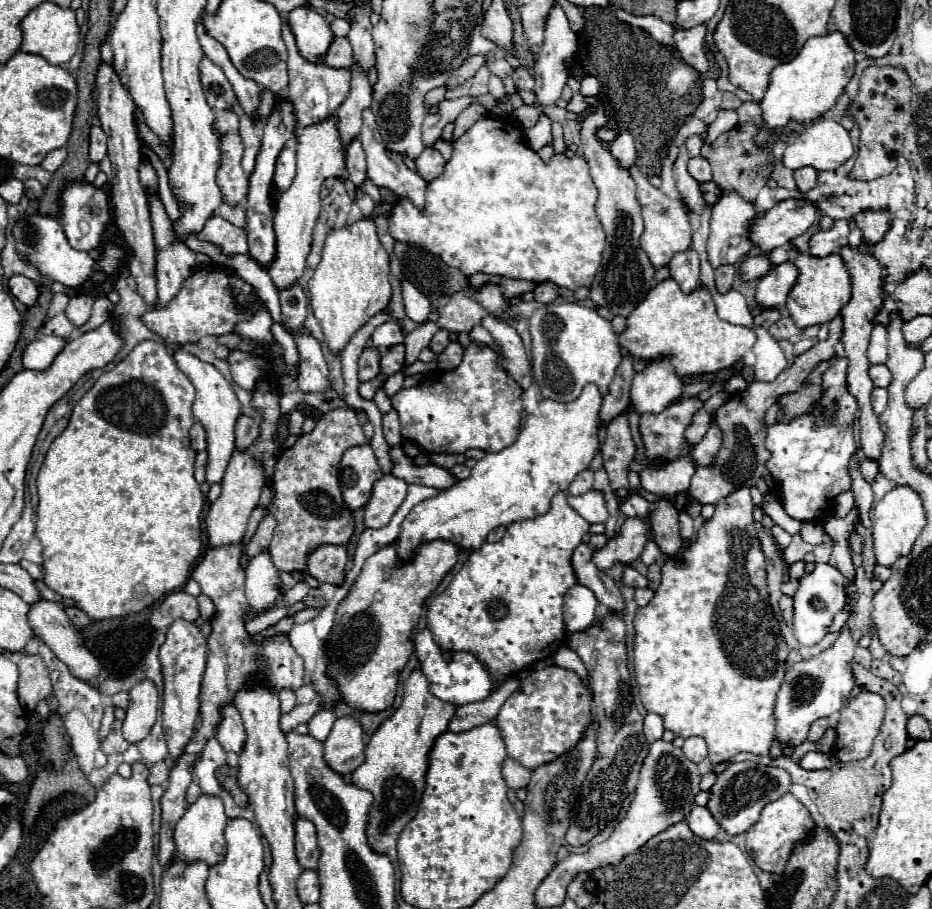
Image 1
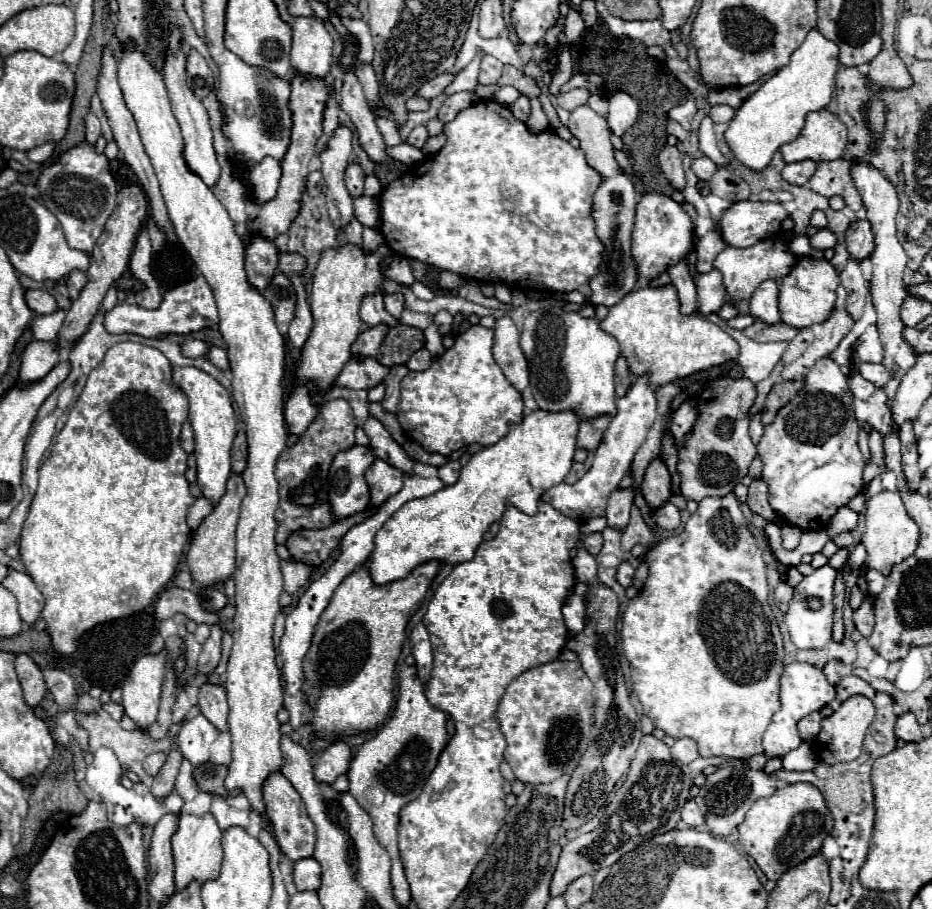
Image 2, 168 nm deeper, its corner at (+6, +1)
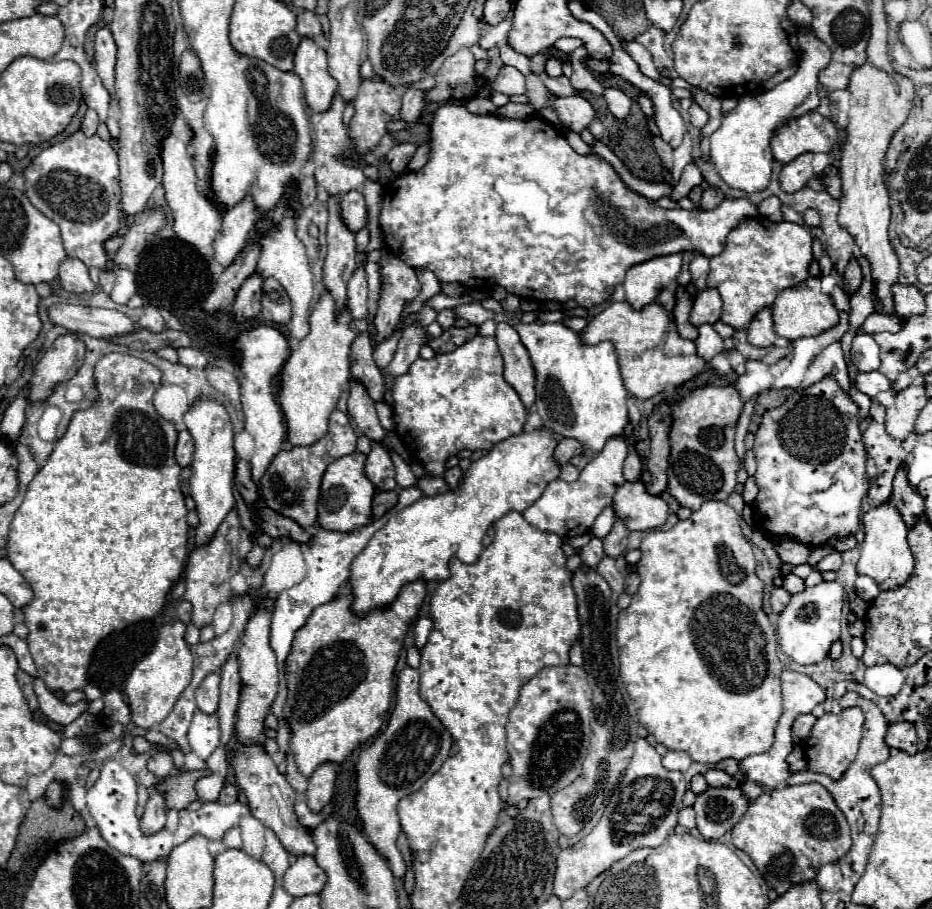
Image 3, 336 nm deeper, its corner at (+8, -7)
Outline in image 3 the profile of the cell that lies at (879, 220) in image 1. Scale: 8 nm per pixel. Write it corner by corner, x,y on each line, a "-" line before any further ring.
853,257
849,261
849,265
847,265
845,273
843,273
843,279
845,279
845,283
843,283
845,293
853,293
855,289
859,289
859,283
861,283
861,265
857,263
857,257

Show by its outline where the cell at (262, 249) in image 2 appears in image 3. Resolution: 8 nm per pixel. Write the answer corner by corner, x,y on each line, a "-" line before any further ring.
253,273
251,277
247,277
233,301
233,313
235,313
235,319
237,321
243,321
243,319
253,319
259,311
261,311
261,291
263,287
263,279
261,275

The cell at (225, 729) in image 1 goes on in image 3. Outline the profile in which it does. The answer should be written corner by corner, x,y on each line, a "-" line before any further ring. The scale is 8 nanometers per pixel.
211,673
207,675
207,679
203,679
203,683
195,691
195,701
199,711
207,715
217,713
217,705
219,705
219,675
217,673

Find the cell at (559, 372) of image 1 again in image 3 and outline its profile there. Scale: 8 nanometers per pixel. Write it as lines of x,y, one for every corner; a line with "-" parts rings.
517,323
515,329
521,337
521,343
529,351
535,369
535,409
541,415
543,425
561,437
577,439
583,443
585,455
595,457
603,449
605,441
613,435
621,435
627,425
627,389
619,373
615,345
611,341
585,345
581,333
569,329
565,323

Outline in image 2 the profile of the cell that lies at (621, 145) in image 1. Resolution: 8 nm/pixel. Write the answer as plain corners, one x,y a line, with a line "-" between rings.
615,91
609,97
609,127
615,135
623,135
625,129
629,129
639,115
639,105
637,101
625,93
625,91

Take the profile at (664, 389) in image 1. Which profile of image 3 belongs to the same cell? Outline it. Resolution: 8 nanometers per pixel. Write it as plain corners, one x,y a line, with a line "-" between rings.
625,435
611,437
605,443
605,447
601,449
601,453
587,463
587,467
581,471
577,481
565,483
565,481
557,479
557,481
549,483
547,489
543,491
543,495
523,513
523,517
537,529
557,533
563,539
573,539
577,535
589,533
597,515
607,505
611,505
615,491
625,483
623,463
625,463
627,455
629,455
629,439

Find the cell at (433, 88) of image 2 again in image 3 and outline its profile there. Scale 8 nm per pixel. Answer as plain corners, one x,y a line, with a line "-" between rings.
409,87
405,93
403,93
403,107
401,107
401,117
409,123
415,123
417,117
421,115
425,107
425,91
419,91
419,89
413,89

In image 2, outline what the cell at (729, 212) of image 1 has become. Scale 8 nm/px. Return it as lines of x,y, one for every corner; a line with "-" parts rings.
711,229
697,241
697,271
709,273
713,269
713,259
725,249
725,241
717,229

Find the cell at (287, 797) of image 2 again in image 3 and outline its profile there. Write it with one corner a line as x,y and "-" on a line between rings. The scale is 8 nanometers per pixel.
257,745
237,747
237,751
231,755
231,763
233,763
233,769
235,769
237,785
247,795
247,801
249,801
247,805
251,809
251,815
257,817
263,825
267,825
277,835
281,845
289,853
293,853
295,857
299,857
299,855
315,855
315,843
311,839
311,833
305,827
301,827
301,823
297,821
297,815
293,811
295,791
287,783
285,775
281,775
277,771
273,759
265,753
265,749
257,747

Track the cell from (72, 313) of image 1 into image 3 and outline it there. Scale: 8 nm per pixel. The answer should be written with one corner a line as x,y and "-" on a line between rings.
69,257
59,267
59,281
61,281
61,287
69,293
95,293
97,291
97,285
91,281
85,263
79,259

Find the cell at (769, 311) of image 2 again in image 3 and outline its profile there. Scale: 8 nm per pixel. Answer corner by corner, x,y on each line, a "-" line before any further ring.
763,307
751,321
749,329
747,329
747,339
751,345
757,347
769,347
773,345
773,341
777,339
777,333
773,329
773,317
771,317
771,309

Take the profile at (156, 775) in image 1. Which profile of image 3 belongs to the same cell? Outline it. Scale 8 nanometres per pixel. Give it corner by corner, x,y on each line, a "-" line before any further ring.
157,751
149,761
147,761
147,769
157,777
157,779
165,779
171,775
173,771
173,759
167,751

